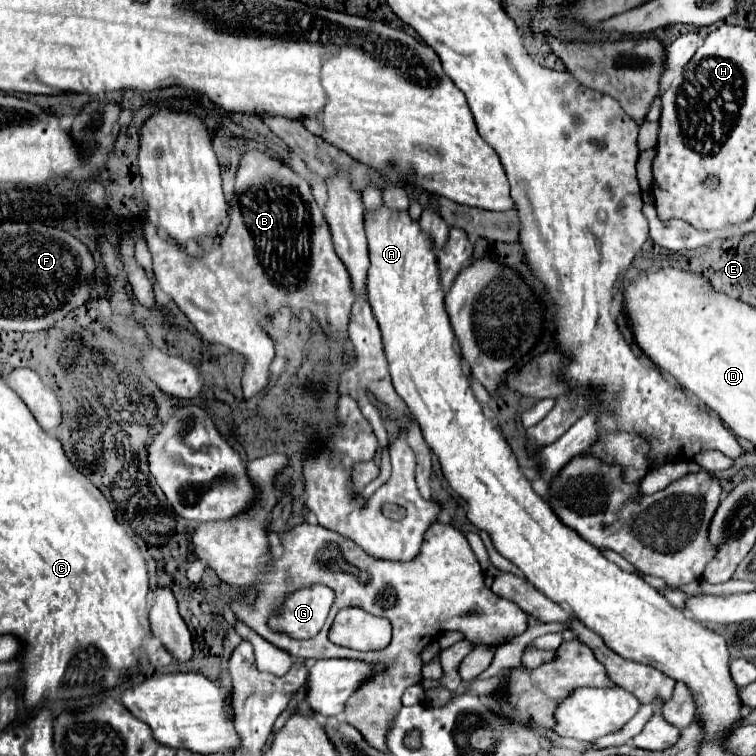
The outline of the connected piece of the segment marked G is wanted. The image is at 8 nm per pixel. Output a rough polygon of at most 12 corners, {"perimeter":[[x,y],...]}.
{"perimeter":[[311,584],[283,600],[269,628],[297,640],[325,624],[335,592]]}

